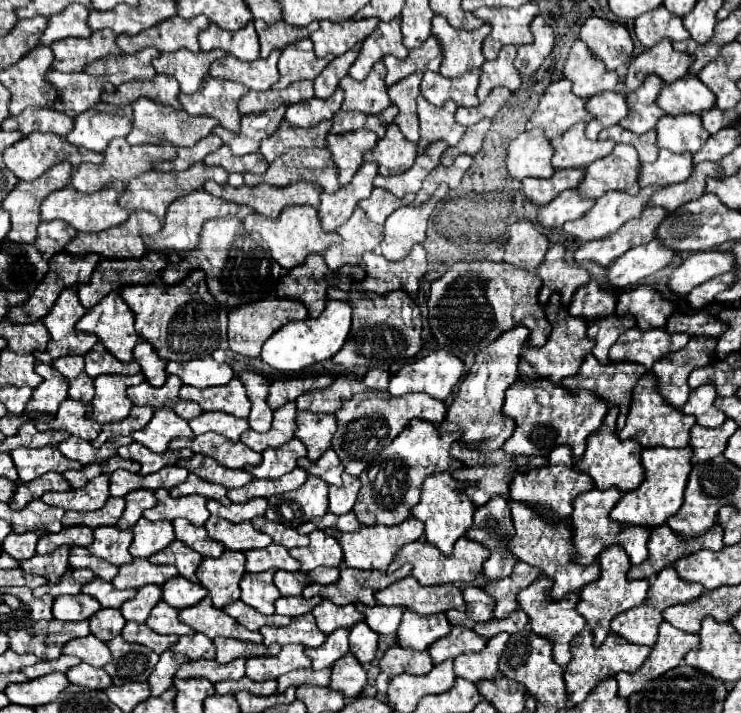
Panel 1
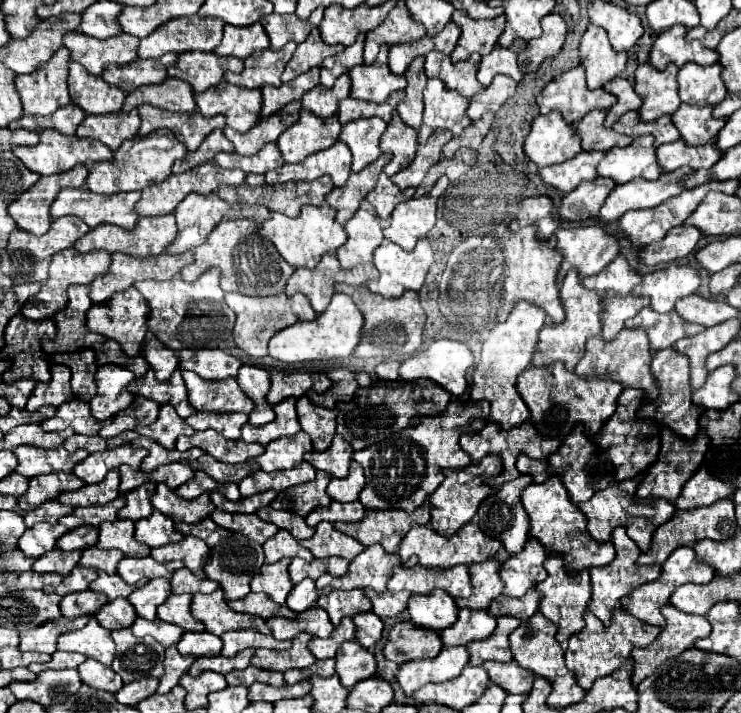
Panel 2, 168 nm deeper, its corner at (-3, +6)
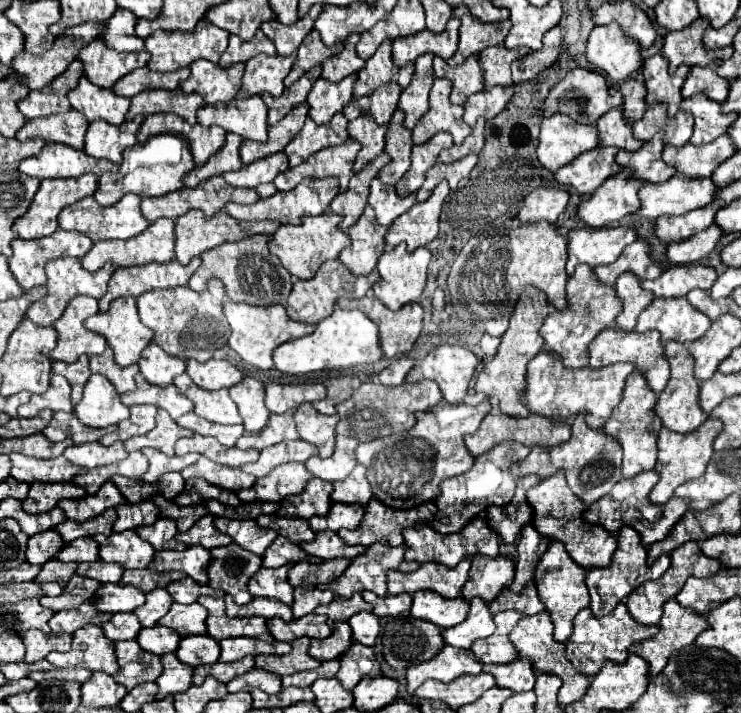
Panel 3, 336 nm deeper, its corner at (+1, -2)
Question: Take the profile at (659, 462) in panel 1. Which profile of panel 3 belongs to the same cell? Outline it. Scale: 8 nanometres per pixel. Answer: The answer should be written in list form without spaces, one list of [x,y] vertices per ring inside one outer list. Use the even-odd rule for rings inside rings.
[[[707,418],[705,424],[701,424],[697,430],[689,432],[689,434],[679,434],[679,432],[671,432],[669,428],[661,428],[659,432],[659,458],[657,458],[657,474],[661,476],[657,486],[651,492],[651,502],[653,504],[665,504],[673,494],[675,488],[681,486],[687,480],[699,478],[705,472],[707,462],[713,456],[713,440],[717,438],[717,434],[723,430],[723,422],[717,418]]]

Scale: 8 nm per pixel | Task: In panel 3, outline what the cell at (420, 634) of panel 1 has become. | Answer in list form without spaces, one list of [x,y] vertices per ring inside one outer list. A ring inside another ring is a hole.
[[[423,590],[421,594],[413,594],[411,614],[441,628],[451,628],[465,620],[465,614],[469,614],[469,602],[465,602],[463,598],[449,602],[439,594],[429,594],[429,590]]]

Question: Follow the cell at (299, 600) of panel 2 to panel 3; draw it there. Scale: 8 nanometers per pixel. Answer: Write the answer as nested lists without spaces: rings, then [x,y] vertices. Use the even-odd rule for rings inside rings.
[[[295,588],[295,600],[291,604],[295,618],[311,614],[319,604],[329,604],[335,598],[331,590],[317,590],[317,588]]]

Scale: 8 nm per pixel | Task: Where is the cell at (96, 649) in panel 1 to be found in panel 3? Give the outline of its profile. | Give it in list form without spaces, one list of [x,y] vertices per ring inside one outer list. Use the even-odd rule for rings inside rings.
[[[83,626],[73,634],[73,646],[69,652],[51,652],[47,660],[57,668],[67,666],[85,666],[91,672],[117,672],[117,658],[115,658],[115,644],[105,638],[101,626]]]

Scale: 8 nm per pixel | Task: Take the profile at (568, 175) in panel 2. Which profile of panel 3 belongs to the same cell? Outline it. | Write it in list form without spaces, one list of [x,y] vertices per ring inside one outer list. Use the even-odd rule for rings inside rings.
[[[601,146],[595,150],[589,150],[587,154],[577,156],[569,166],[563,166],[555,172],[555,180],[561,186],[573,188],[581,196],[593,194],[609,176],[621,172],[621,166],[615,162],[617,148]]]

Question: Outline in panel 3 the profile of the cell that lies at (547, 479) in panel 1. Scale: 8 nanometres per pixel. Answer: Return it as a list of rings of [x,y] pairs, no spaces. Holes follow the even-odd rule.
[[[577,414],[573,420],[573,432],[571,438],[563,444],[557,444],[553,448],[533,448],[529,458],[523,460],[519,466],[513,468],[513,474],[525,476],[525,474],[539,474],[541,478],[551,476],[553,472],[563,470],[567,476],[569,488],[589,506],[609,494],[609,490],[623,478],[621,474],[621,446],[617,446],[617,438],[609,438],[603,430],[593,430],[585,422],[585,414]]]

